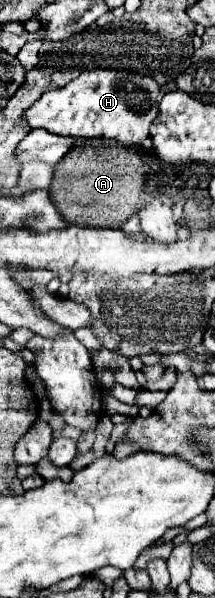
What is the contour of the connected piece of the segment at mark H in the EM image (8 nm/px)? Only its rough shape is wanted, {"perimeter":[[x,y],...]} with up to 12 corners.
{"perimeter":[[91,69],[25,111],[31,129],[141,145],[161,85]]}

